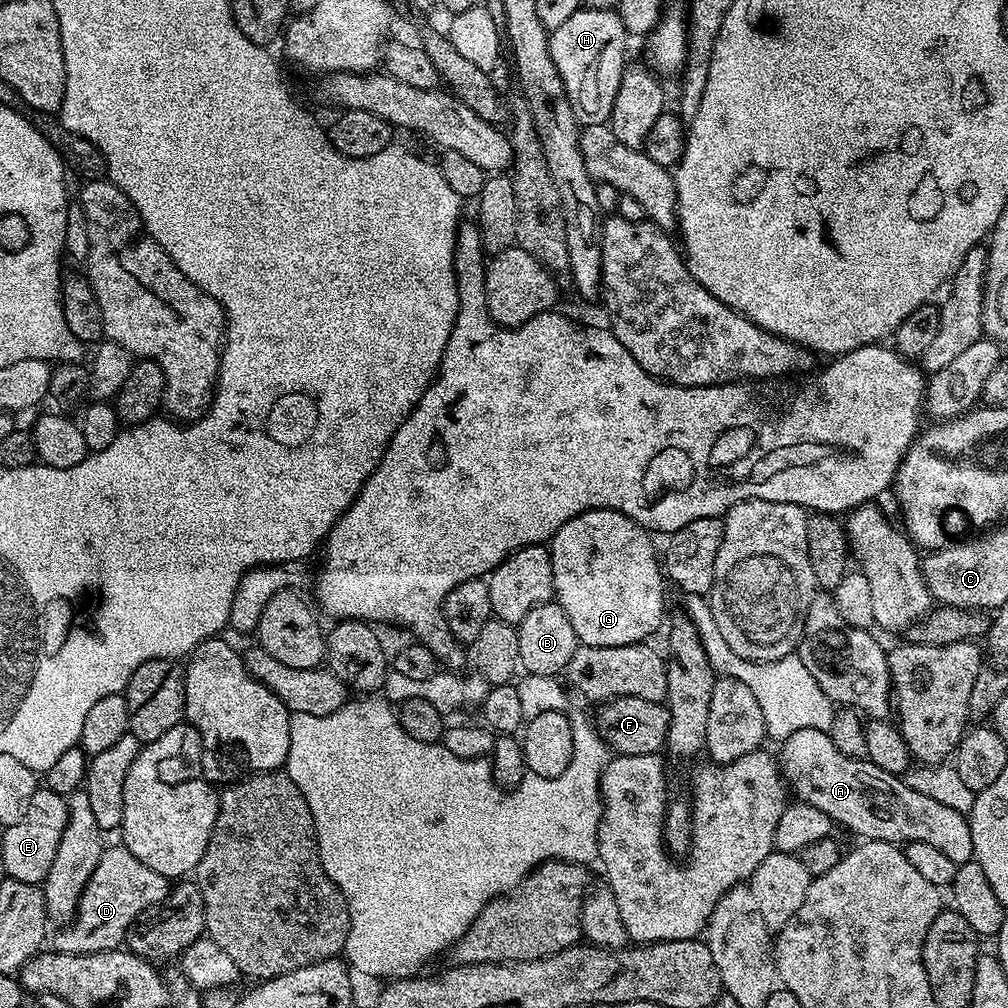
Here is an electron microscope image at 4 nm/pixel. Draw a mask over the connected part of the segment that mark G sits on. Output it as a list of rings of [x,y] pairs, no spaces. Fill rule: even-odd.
[[[605,508],[586,510],[574,518],[570,518],[570,522],[566,522],[566,526],[562,526],[553,534],[550,541],[550,551],[552,553],[552,569],[554,570],[554,600],[555,603],[562,606],[562,610],[566,610],[566,618],[570,618],[570,626],[574,626],[574,634],[580,644],[585,644],[586,646],[626,646],[627,644],[638,644],[647,641],[649,639],[648,635],[660,623],[660,627],[665,623],[664,584],[666,585],[666,577],[662,571],[661,561],[658,559],[658,548],[652,545],[651,539],[653,540],[653,537],[648,529],[641,526],[641,524],[626,518],[626,514],[622,514],[618,510],[606,510]]]

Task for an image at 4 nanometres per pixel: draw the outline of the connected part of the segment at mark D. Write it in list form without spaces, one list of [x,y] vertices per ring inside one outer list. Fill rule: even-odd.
[[[105,847],[102,858],[98,858],[98,866],[94,866],[94,874],[90,874],[90,882],[86,882],[86,888],[82,890],[75,916],[59,929],[60,933],[56,937],[54,937],[55,935],[51,937],[51,947],[55,951],[66,954],[109,952],[111,948],[120,948],[125,943],[126,933],[133,923],[149,910],[163,905],[169,891],[169,877],[158,874],[158,870],[150,870],[150,866],[146,866],[146,862],[138,862],[138,858],[134,858],[134,854],[130,854],[128,848]]]

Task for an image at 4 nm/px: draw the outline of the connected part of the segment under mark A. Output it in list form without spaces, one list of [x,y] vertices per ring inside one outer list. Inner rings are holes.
[[[798,730],[790,734],[779,745],[778,763],[780,774],[784,777],[785,785],[790,789],[797,801],[801,804],[815,806],[822,810],[832,820],[833,825],[849,828],[854,835],[860,836],[861,841],[881,840],[891,844],[913,844],[926,842],[926,846],[935,846],[950,862],[964,864],[973,859],[972,835],[965,813],[950,810],[950,806],[942,806],[942,802],[930,798],[927,794],[918,794],[918,790],[910,790],[901,777],[882,770],[882,766],[874,766],[867,759],[855,760],[842,754],[834,746],[829,733],[822,730]]]

